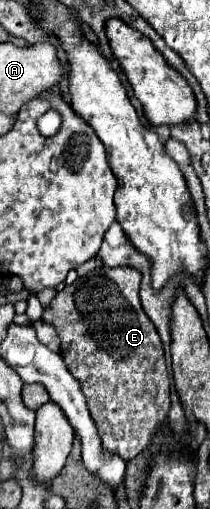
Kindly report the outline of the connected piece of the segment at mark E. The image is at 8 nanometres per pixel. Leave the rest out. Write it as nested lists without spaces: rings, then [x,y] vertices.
[[[101,267],[95,269],[95,283],[87,275],[65,285],[41,315],[43,323],[57,329],[61,357],[81,383],[103,447],[125,461],[131,461],[149,445],[157,423],[163,423],[169,413],[163,343],[141,307],[139,285],[141,275],[133,267]]]

